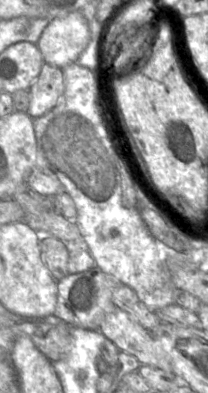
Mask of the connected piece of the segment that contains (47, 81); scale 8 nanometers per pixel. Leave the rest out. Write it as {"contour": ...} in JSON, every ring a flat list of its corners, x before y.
{"contour":[[44,62,37,80,29,88,30,105,27,113,33,119,52,110,65,89,63,69]]}

